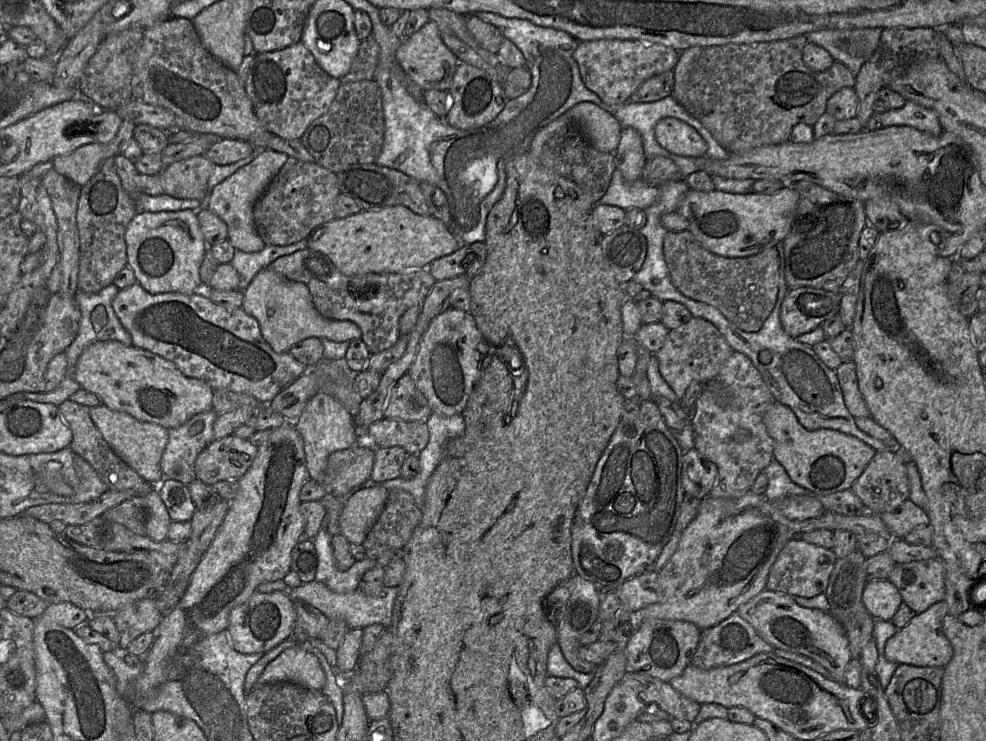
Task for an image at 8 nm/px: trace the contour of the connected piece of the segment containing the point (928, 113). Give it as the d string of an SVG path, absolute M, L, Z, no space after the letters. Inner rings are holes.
M906 101L899 109L889 109L881 114L874 113L872 117L877 118L882 127L910 126L934 136L943 132L937 113L912 101Z

